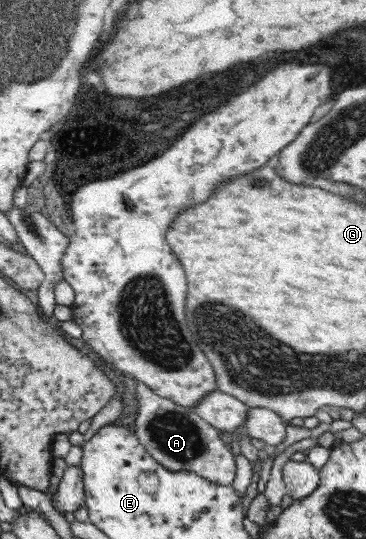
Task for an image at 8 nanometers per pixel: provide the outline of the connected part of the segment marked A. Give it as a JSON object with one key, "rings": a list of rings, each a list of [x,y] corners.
{"rings":[[[145,383],[135,384],[137,414],[133,418],[135,418],[139,442],[147,448],[147,452],[171,471],[194,471],[195,474],[213,483],[231,486],[237,471],[235,456],[219,438],[219,430],[205,419],[201,419],[195,409],[159,397]]]}

